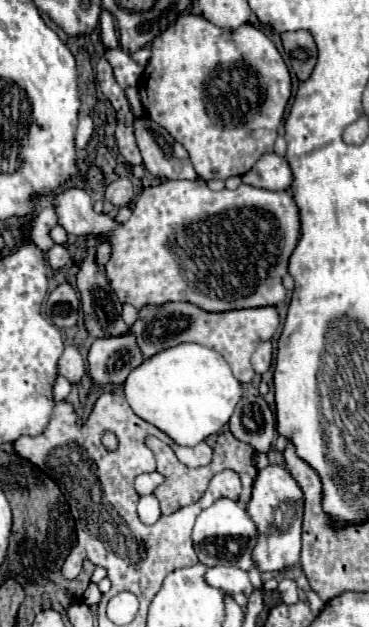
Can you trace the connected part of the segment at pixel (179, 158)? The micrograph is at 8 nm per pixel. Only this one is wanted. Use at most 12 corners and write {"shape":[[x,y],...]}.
{"shape":[[153,121],[133,129],[143,165],[163,179],[197,179],[185,147]]}

